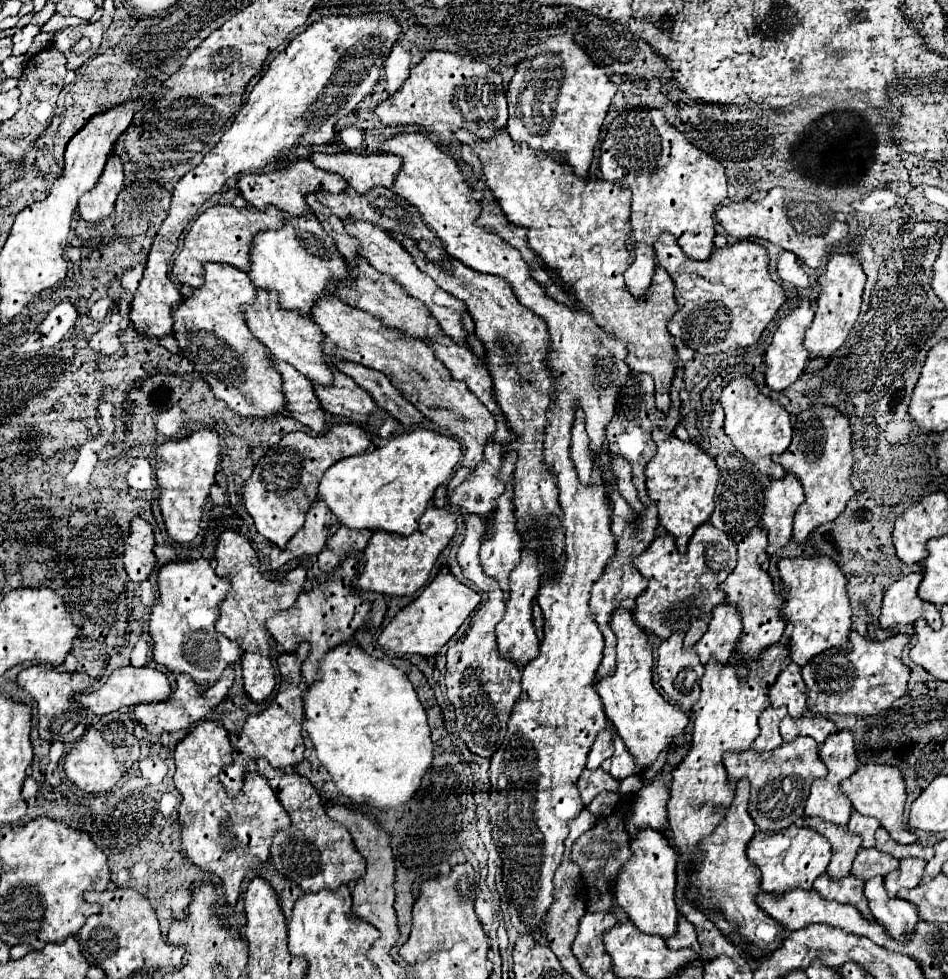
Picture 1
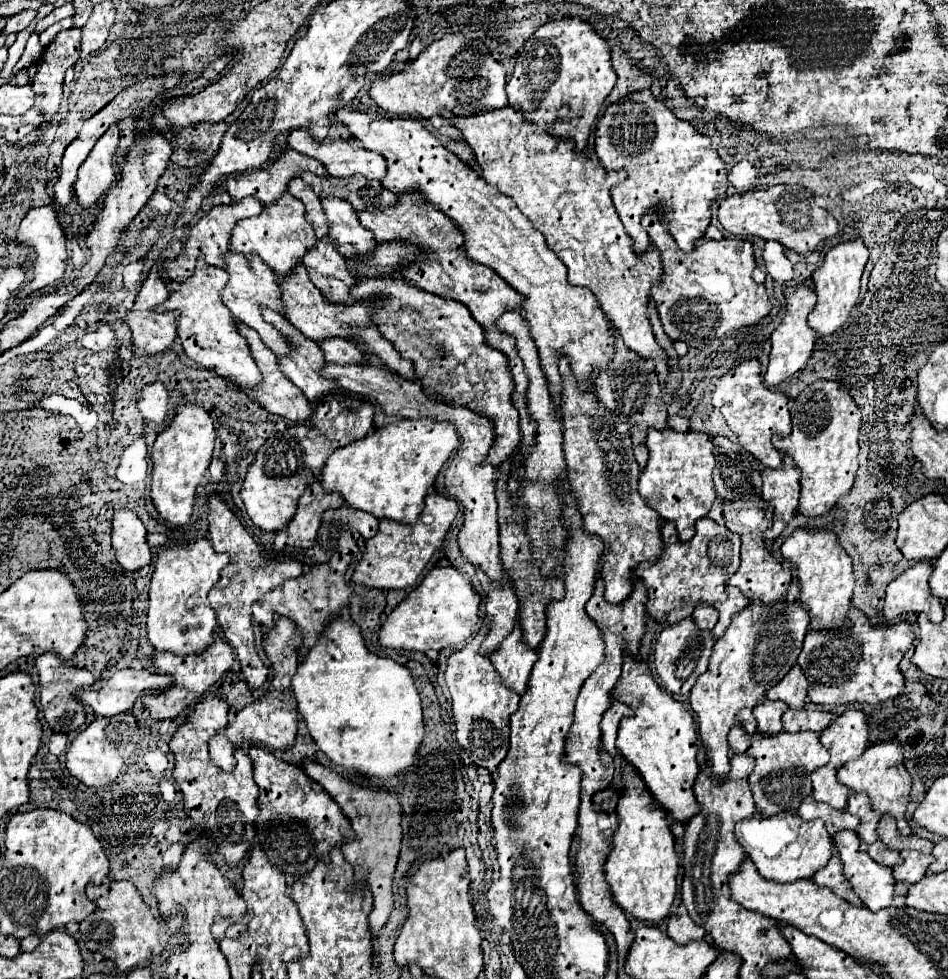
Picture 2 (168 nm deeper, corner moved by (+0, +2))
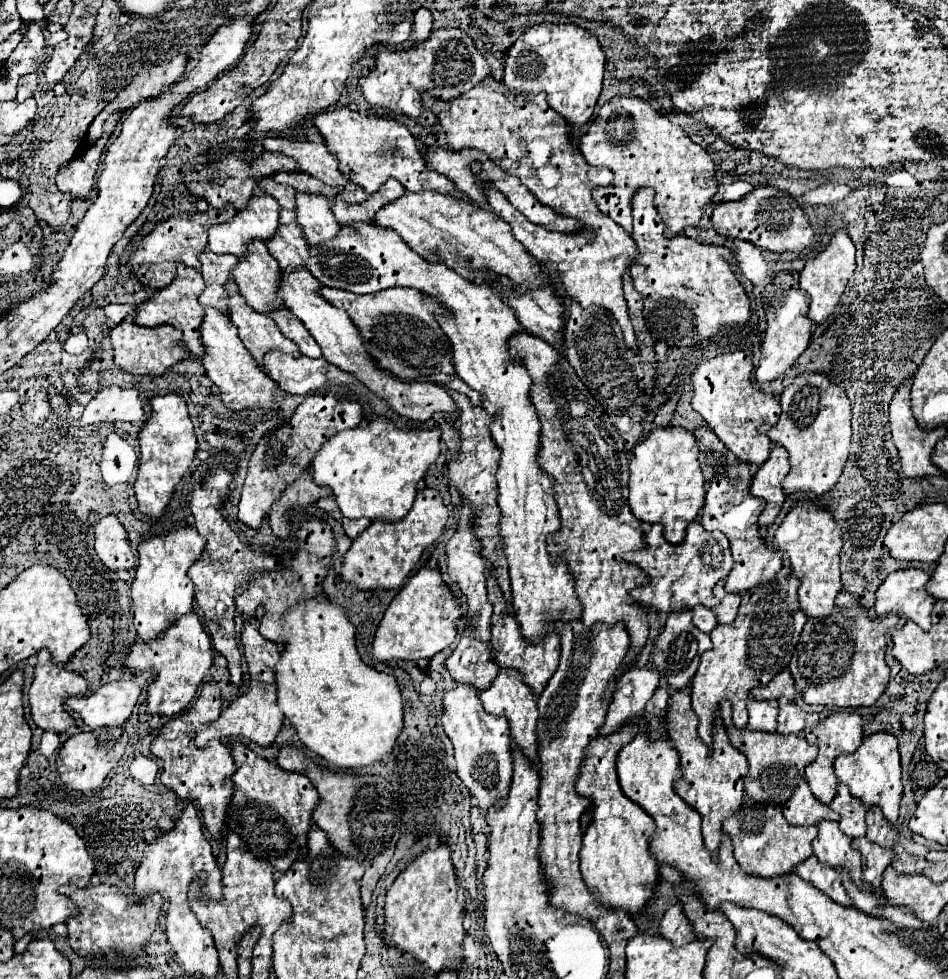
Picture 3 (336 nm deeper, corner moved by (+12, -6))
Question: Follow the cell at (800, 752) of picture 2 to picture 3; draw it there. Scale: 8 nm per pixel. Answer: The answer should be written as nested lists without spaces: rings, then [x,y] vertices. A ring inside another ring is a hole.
[[[722,701],[720,707],[720,717],[724,721],[724,729],[730,737],[730,743],[742,751],[748,759],[748,775],[744,779],[744,791],[748,797],[752,797],[758,803],[766,803],[766,805],[774,805],[778,809],[782,809],[786,805],[786,801],[792,797],[794,789],[798,787],[798,783],[804,779],[804,767],[810,765],[812,761],[816,761],[818,757],[818,749],[814,745],[810,745],[802,735],[792,735],[792,737],[784,737],[778,733],[764,733],[764,731],[748,731],[748,729],[736,729],[732,723],[732,709],[728,705],[728,701]]]

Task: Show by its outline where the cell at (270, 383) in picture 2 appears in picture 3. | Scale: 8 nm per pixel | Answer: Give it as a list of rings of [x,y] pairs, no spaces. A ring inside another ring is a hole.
[[[206,307],[200,335],[202,335],[204,349],[206,349],[202,365],[206,367],[206,375],[214,381],[214,385],[218,385],[224,405],[228,405],[230,409],[236,409],[236,411],[260,409],[264,413],[272,413],[274,403],[276,403],[274,391],[278,385],[266,373],[256,369],[256,361],[252,361],[252,355],[244,347],[242,339],[238,337],[238,329],[230,323],[230,319],[224,313],[220,313],[218,309]]]

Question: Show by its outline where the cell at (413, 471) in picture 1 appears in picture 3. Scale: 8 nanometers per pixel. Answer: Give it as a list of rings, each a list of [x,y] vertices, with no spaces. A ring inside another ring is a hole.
[[[374,419],[366,427],[356,429],[344,429],[336,433],[330,441],[324,443],[324,447],[316,453],[312,461],[312,477],[316,485],[330,487],[336,503],[344,517],[348,519],[360,519],[366,517],[370,521],[400,521],[404,515],[408,515],[418,483],[424,479],[430,465],[436,463],[440,455],[440,429],[398,429],[392,425],[392,421]]]

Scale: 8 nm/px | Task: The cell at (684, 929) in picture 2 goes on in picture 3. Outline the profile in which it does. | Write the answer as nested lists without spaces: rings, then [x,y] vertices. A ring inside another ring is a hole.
[[[676,903],[676,905],[672,905],[666,913],[664,913],[664,917],[662,917],[662,921],[660,921],[660,935],[664,937],[664,939],[668,939],[672,945],[676,945],[676,947],[680,947],[680,945],[686,945],[686,943],[692,943],[696,937],[694,937],[694,933],[692,933],[692,925],[690,925],[690,921],[684,917],[684,913],[682,913],[682,905],[680,903]]]

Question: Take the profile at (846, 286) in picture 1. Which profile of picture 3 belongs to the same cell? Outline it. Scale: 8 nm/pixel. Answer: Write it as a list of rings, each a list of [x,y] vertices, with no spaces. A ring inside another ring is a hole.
[[[836,231],[836,235],[832,237],[830,245],[814,259],[808,259],[804,269],[800,271],[800,289],[804,289],[810,295],[810,311],[808,311],[808,319],[814,321],[816,325],[826,321],[836,305],[840,303],[840,297],[848,285],[850,275],[856,269],[856,259],[854,259],[854,243],[848,237],[846,231]]]

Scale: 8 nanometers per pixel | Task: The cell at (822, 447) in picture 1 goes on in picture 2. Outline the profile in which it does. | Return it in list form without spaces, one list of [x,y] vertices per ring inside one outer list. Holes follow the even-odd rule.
[[[820,379],[808,385],[796,399],[790,399],[790,415],[792,415],[792,433],[780,441],[774,441],[776,449],[788,453],[796,467],[802,471],[800,475],[800,513],[806,517],[824,515],[832,509],[832,505],[838,501],[838,497],[846,495],[854,483],[856,471],[858,471],[858,435],[862,425],[862,411],[846,393],[840,389],[836,381]]]

